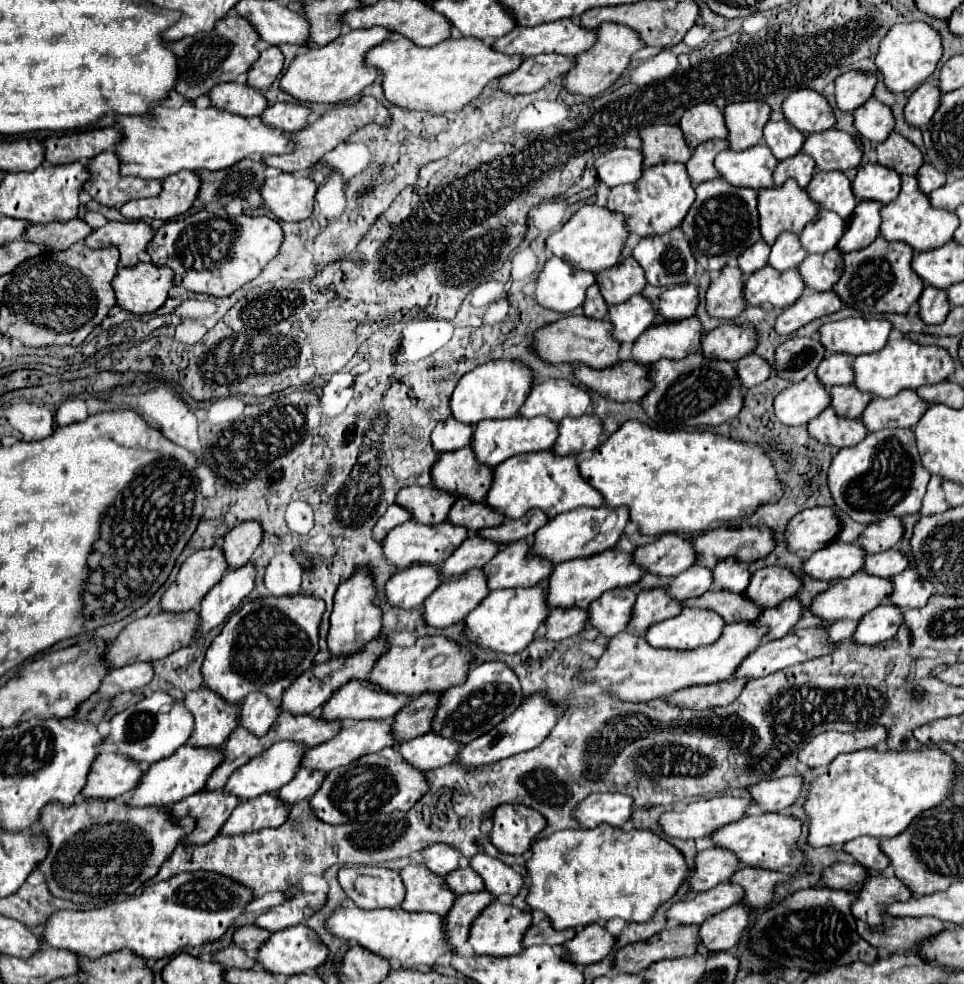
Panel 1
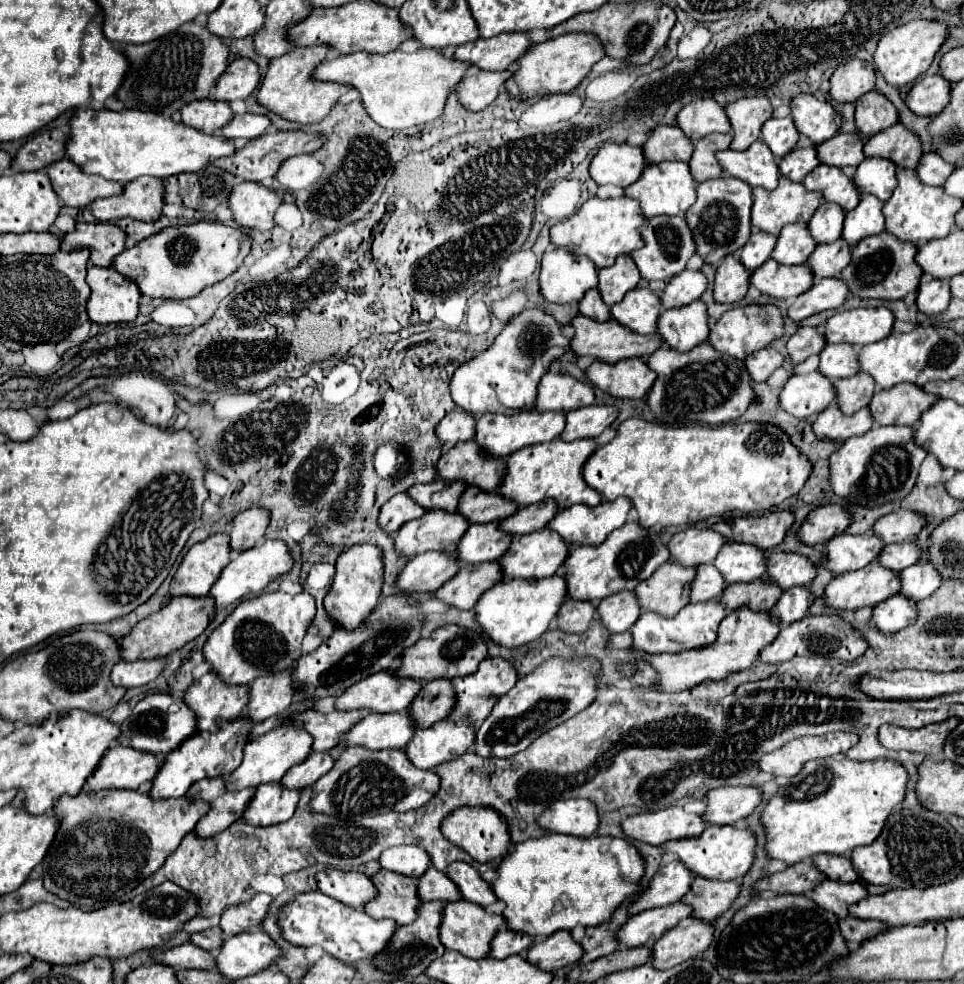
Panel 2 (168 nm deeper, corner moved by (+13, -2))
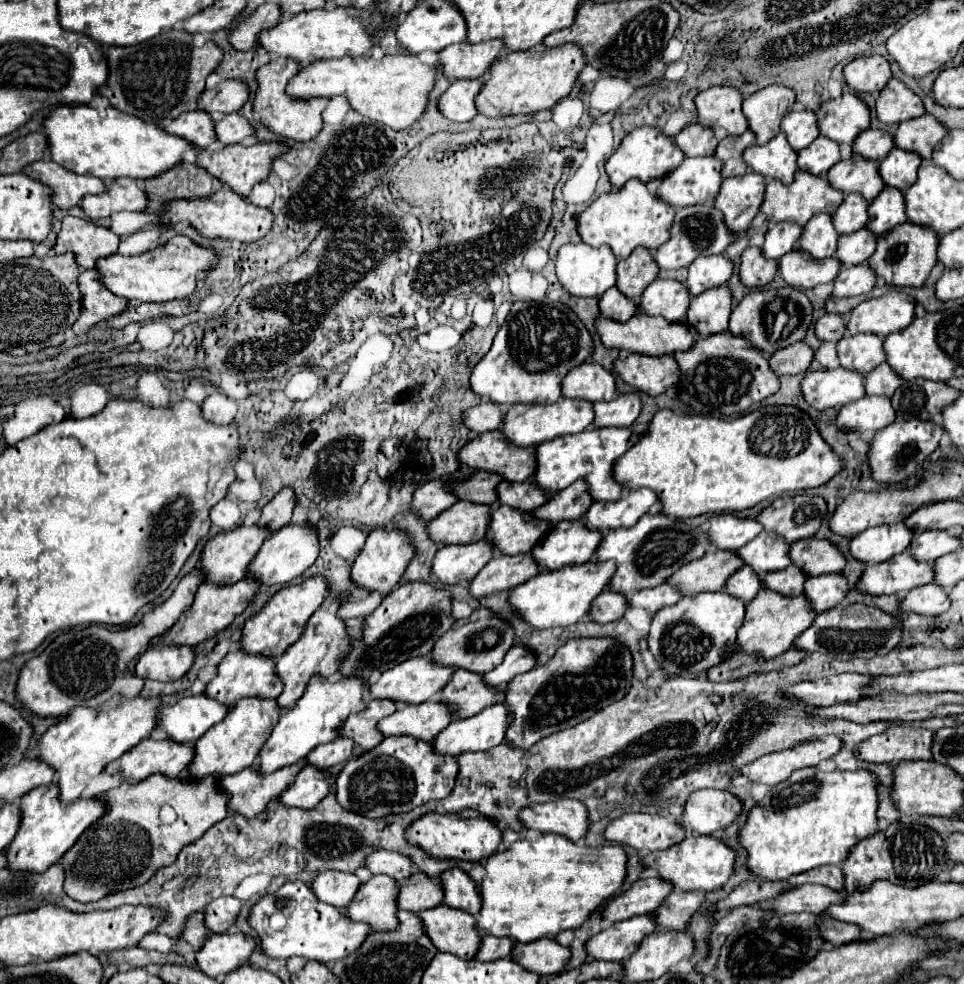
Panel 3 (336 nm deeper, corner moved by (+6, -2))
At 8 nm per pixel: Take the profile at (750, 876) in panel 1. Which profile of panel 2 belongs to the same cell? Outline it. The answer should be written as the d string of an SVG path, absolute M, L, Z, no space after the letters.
M693 879L691 889L687 891L681 903L693 907L691 917L713 923L715 917L725 913L729 905L739 895L739 883L735 881L709 881L709 879Z

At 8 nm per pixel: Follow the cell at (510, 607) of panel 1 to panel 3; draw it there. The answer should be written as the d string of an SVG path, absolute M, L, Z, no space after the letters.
M588 561L578 567L564 567L564 571L540 571L526 583L514 587L508 597L512 611L534 629L554 629L574 625L588 613L592 599L608 587L610 575L614 575L614 563Z

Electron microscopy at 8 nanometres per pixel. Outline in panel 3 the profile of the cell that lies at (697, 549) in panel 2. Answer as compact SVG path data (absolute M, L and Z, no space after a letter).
M722 513L710 517L706 533L710 545L724 551L736 551L752 541L760 531L760 523L756 523L754 519L740 519L732 513Z

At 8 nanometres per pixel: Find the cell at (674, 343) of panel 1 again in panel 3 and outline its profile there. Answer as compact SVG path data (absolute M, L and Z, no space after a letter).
M726 285L704 291L698 297L690 299L686 323L698 331L700 337L710 337L720 331L726 331L730 317L732 295Z

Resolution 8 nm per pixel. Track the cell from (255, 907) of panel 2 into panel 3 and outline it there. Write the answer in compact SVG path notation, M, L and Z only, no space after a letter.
M224 897L224 899L216 899L216 903L210 903L204 921L206 927L212 933L226 933L238 919L242 909L242 901L236 897Z

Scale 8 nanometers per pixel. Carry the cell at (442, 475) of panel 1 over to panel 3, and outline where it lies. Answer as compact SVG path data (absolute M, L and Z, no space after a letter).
M488 431L468 441L458 451L458 461L462 467L498 473L506 481L524 483L528 475L532 475L532 467L536 467L532 451L534 447L520 451L520 447L512 447L500 431Z

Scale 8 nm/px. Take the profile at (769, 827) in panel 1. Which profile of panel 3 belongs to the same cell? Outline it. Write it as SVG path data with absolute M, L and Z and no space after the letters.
M694 835L676 843L674 847L668 847L668 851L648 853L646 857L642 857L642 863L646 867L658 869L660 877L672 881L672 885L678 889L716 891L734 875L736 857L738 857L736 851L728 843L724 843L724 839L712 835Z

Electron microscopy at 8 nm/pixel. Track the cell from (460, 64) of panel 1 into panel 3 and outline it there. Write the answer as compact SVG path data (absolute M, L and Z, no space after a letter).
M384 55L382 59L372 57L344 57L344 59L322 59L304 67L286 87L292 97L348 97L352 109L360 115L384 123L390 129L402 131L412 127L428 107L428 97L442 73L438 65L426 65L416 55Z

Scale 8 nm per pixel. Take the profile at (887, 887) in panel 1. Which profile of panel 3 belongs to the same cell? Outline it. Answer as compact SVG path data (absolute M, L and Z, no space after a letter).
M800 885L794 887L790 891L786 891L784 895L776 897L776 901L772 903L772 911L776 911L776 915L786 915L786 913L822 913L826 911L830 905L834 903L844 903L846 901L846 893L840 891L832 891L830 887L822 887L822 885Z

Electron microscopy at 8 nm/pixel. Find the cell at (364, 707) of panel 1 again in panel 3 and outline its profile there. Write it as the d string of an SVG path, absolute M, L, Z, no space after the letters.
M430 657L408 659L400 667L388 669L370 685L370 695L376 699L392 699L394 703L416 705L432 699L452 677L452 667L438 667Z

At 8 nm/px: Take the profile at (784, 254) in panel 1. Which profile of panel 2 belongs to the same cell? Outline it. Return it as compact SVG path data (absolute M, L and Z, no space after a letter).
M793 223L783 227L771 257L783 265L801 265L805 263L805 259L809 259L815 247L817 247L817 241L809 235L807 225Z

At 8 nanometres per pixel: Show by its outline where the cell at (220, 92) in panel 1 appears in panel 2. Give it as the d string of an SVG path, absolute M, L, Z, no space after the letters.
M203 99L181 107L179 115L181 115L179 119L185 121L189 127L197 127L199 131L205 131L205 133L215 133L231 121L233 111L227 103Z

